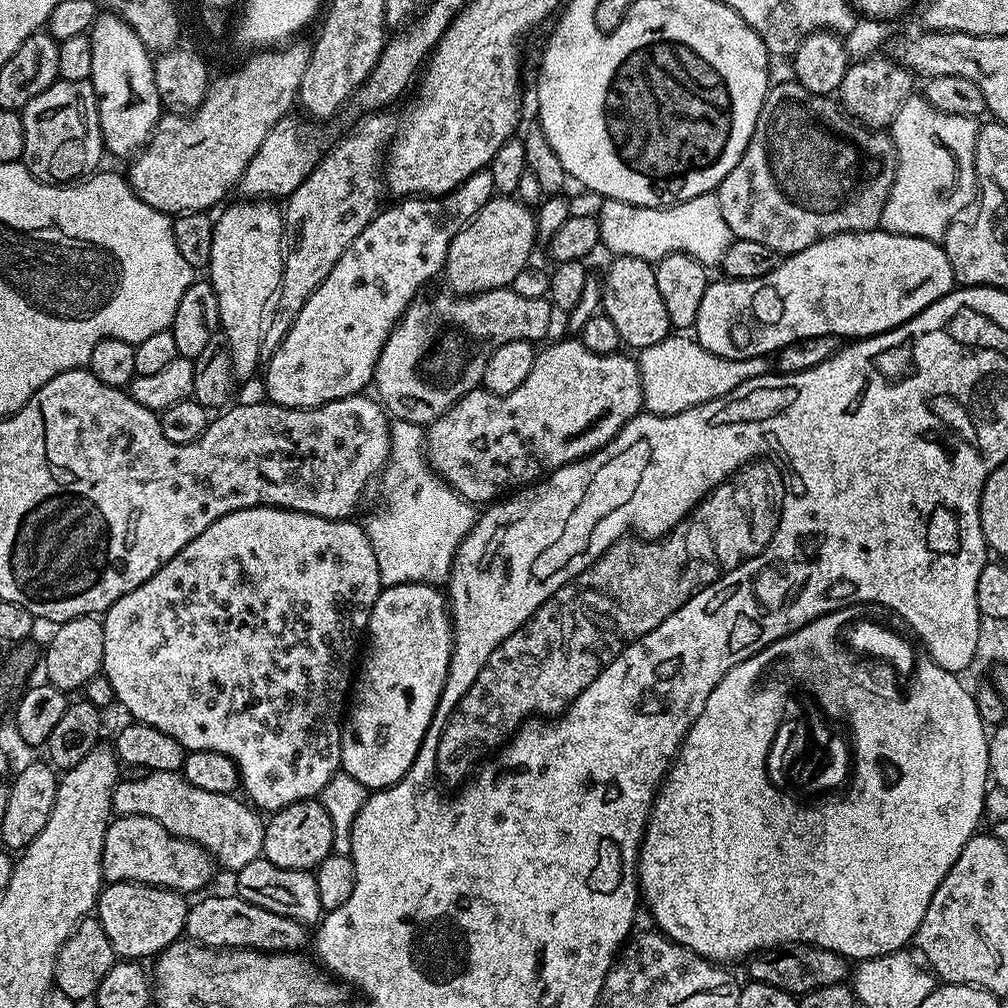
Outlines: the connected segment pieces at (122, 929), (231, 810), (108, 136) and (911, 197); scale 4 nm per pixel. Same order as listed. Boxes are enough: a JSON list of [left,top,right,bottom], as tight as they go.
[[94,880,189,961],[112,772,266,874],[90,11,162,158],[880,94,978,241]]

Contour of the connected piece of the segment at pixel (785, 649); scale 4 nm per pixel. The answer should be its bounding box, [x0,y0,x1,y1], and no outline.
[636,602,990,962]

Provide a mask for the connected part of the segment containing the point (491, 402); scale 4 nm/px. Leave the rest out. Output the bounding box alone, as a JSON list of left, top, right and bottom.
[426,339,644,506]

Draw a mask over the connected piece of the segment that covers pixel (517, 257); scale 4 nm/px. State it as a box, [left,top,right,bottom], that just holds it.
[442,195,538,294]

